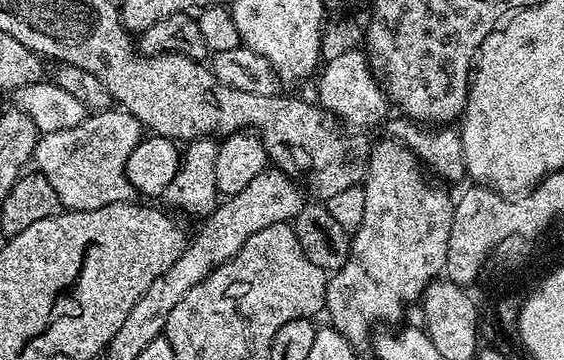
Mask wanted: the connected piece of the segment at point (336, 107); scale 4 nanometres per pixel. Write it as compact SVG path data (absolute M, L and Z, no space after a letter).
M357 49L344 50L339 56L328 59L320 73L319 79L321 78L321 80L317 84L318 99L316 98L316 101L321 109L336 116L346 127L353 126L349 128L373 126L376 122L383 121L385 113L391 110L386 91L371 65L366 51Z

